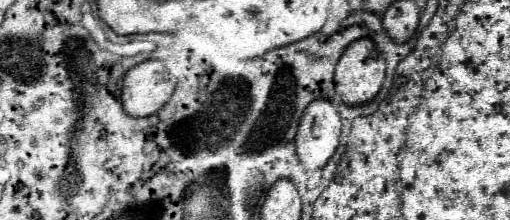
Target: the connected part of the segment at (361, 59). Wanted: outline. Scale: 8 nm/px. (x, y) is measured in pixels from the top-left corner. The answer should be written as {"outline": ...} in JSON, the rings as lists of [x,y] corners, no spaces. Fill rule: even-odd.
{"outline":[[[372,39],[350,43],[336,65],[336,91],[346,105],[362,105],[374,99],[384,83],[384,59],[376,59]]]}

